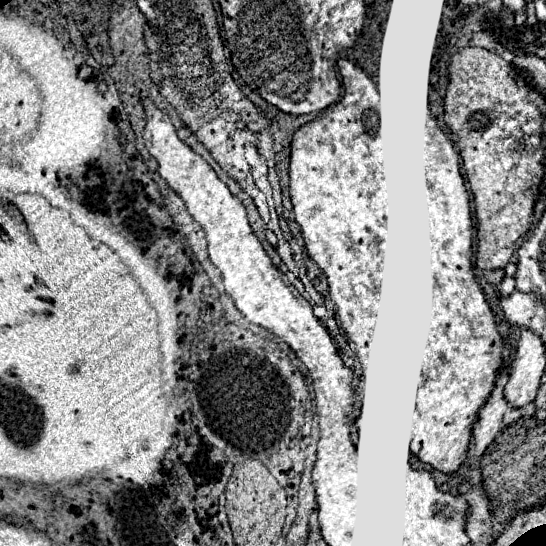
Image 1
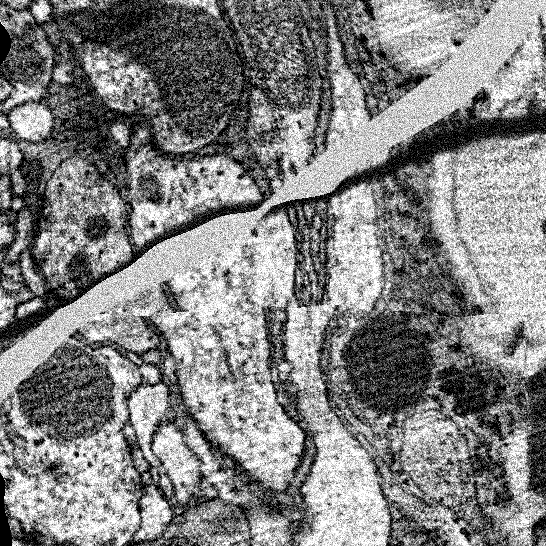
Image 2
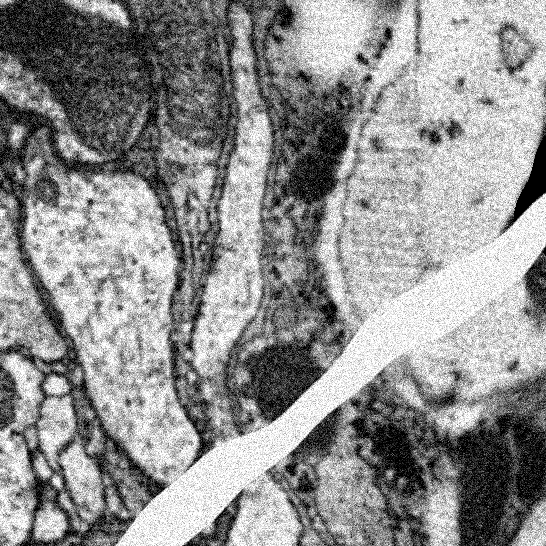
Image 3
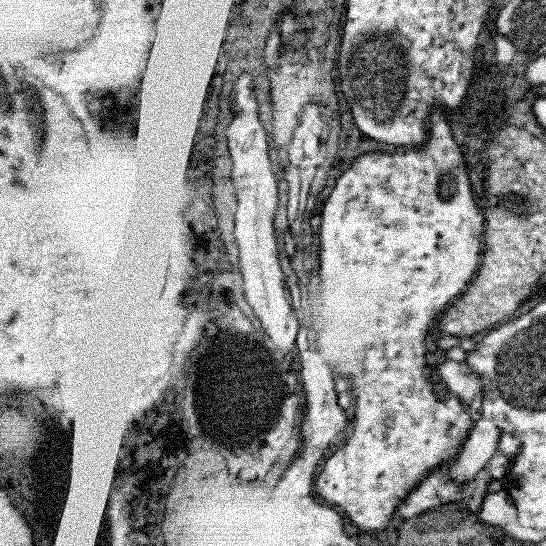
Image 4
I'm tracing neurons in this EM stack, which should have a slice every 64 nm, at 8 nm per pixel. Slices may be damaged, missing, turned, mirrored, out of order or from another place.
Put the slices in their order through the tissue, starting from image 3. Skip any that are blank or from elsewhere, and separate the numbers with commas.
3, 2, 1, 4

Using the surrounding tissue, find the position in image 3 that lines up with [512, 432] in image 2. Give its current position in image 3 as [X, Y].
[439, 500]

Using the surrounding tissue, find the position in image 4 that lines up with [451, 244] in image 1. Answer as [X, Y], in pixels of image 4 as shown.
[427, 298]

